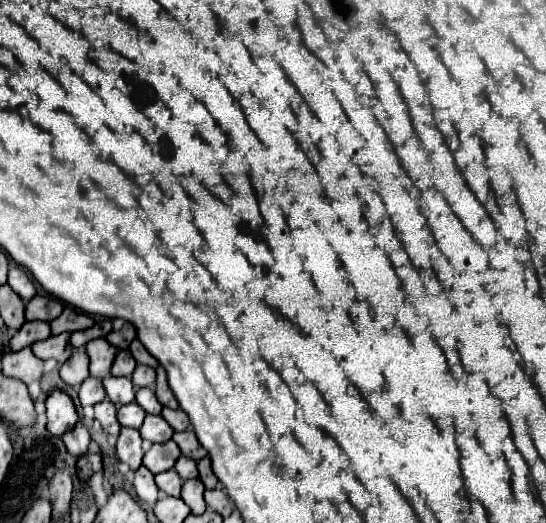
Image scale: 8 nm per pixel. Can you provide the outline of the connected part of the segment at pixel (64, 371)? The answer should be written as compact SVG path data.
M73 353L63 365L61 365L61 379L71 385L77 387L81 385L85 379L89 377L89 357L87 353Z

